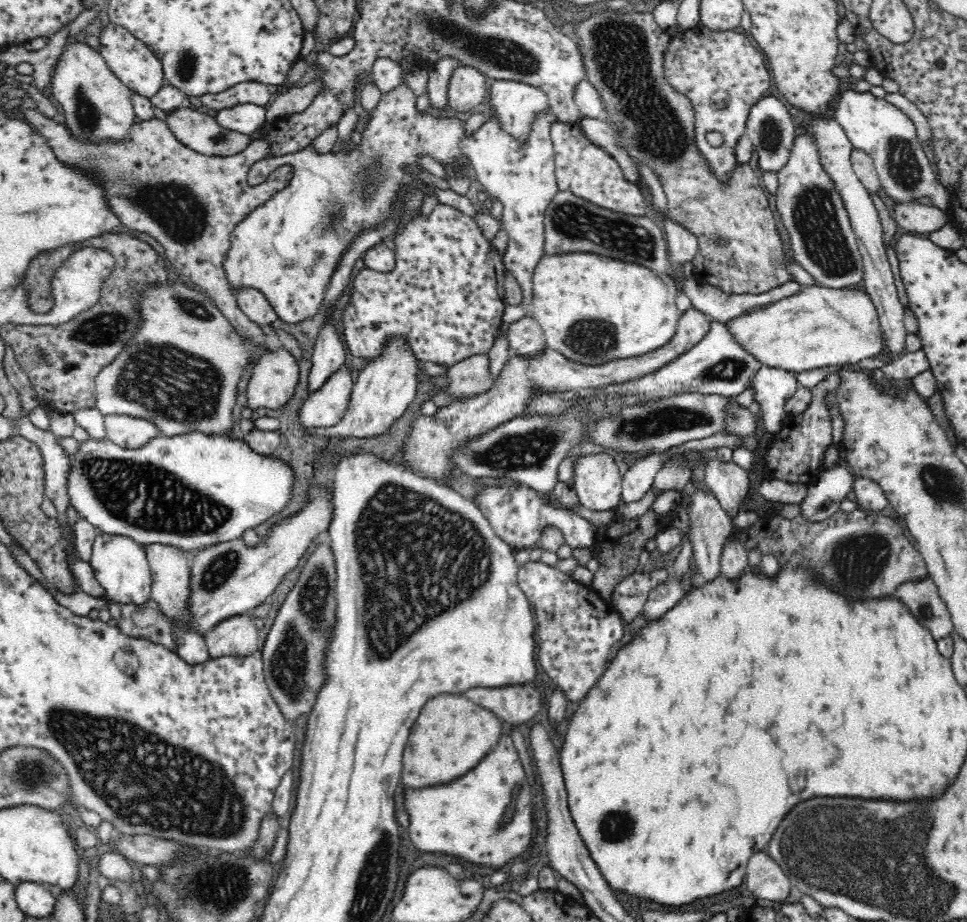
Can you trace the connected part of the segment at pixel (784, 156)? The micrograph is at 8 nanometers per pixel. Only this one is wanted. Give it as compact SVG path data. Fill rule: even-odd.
M774 96L762 97L750 109L745 135L752 141L753 149L758 154L758 166L764 173L778 173L788 162L796 138L791 113L787 106Z

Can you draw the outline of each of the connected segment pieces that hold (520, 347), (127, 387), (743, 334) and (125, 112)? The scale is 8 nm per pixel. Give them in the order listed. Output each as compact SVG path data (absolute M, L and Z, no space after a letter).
M531 316L508 325L507 337L513 355L531 359L547 349L547 340L539 322Z
M166 280L164 284L142 284L134 309L142 316L142 324L118 356L98 374L95 380L96 409L104 417L114 414L146 420L166 437L196 431L207 436L228 438L244 368L250 356L255 356L257 362L268 348L256 349L248 343L248 339L236 333L212 300L184 283Z
M816 284L801 285L792 296L786 296L774 304L757 308L726 322L735 340L762 365L783 368L799 374L824 366L842 366L846 362L856 364L862 358L880 357L885 351L879 314L869 294L860 289L828 288Z
M68 38L54 66L50 88L64 113L65 125L76 138L88 142L98 140L122 140L128 136L136 115L132 106L132 91L110 71L102 55L94 47L75 38Z

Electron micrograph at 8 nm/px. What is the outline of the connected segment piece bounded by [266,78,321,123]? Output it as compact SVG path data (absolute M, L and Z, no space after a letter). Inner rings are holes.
M316 78L302 87L295 86L286 93L279 94L266 111L266 121L271 123L274 119L286 116L286 114L304 111L320 90L321 81Z

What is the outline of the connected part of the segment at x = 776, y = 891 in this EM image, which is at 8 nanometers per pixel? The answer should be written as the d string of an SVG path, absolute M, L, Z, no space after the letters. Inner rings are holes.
M765 851L749 859L745 881L753 898L782 903L791 892L786 874Z

